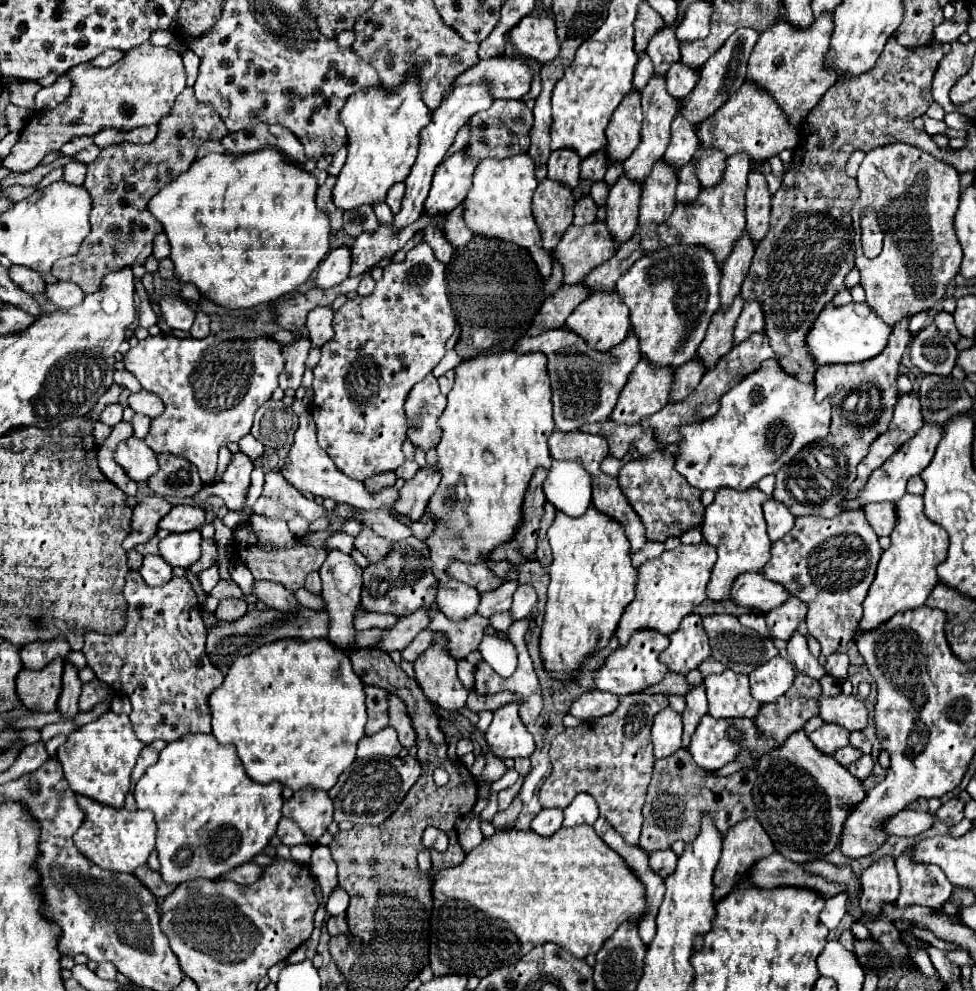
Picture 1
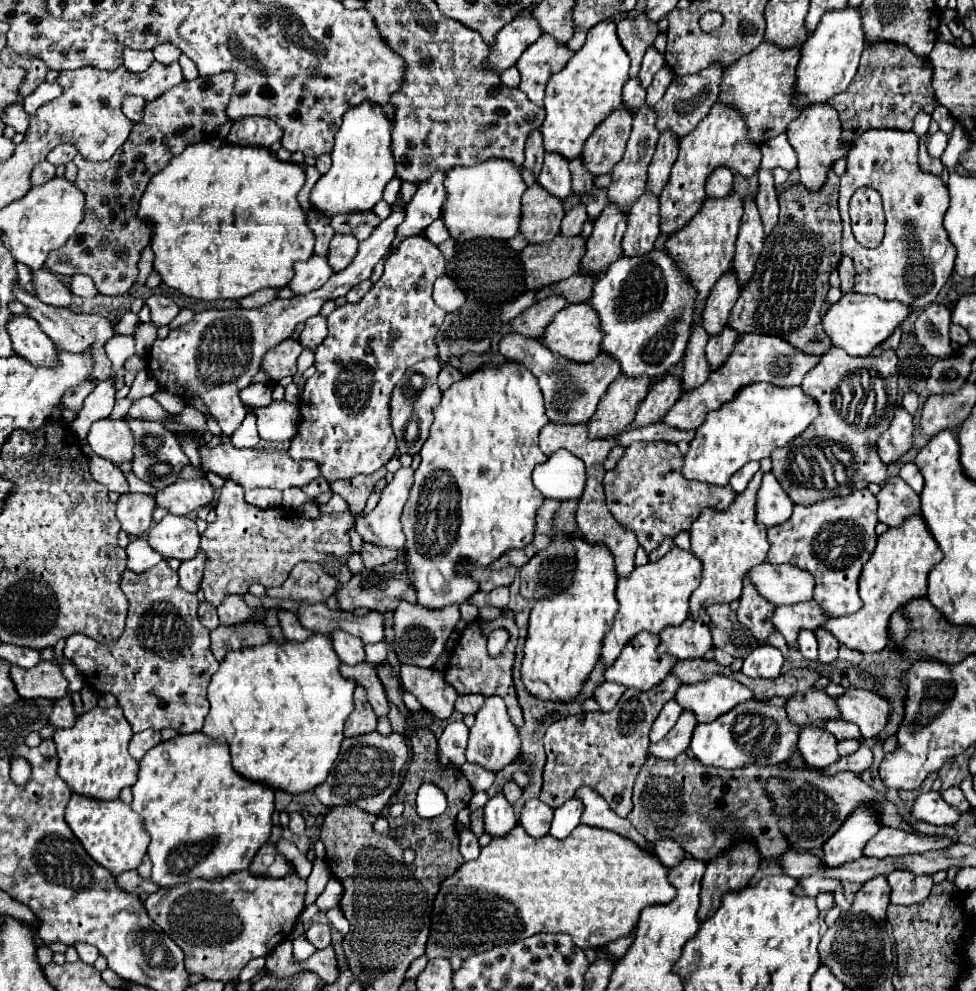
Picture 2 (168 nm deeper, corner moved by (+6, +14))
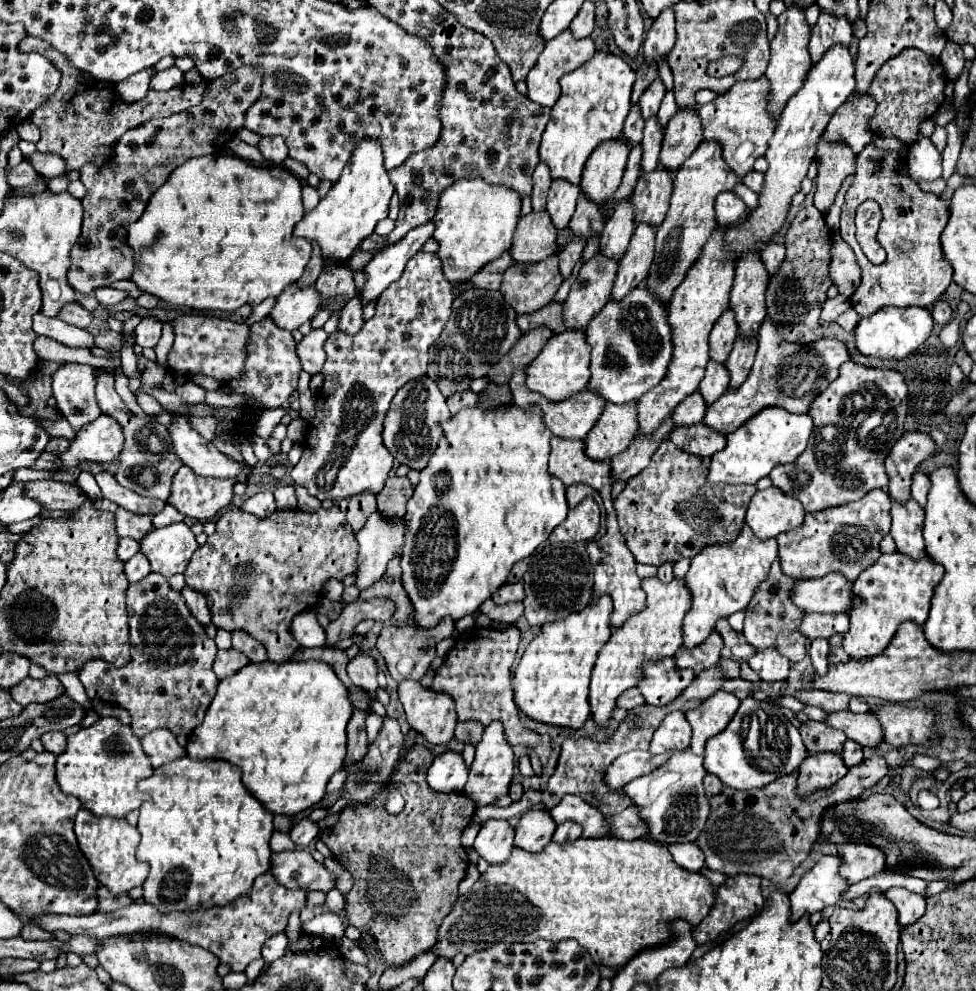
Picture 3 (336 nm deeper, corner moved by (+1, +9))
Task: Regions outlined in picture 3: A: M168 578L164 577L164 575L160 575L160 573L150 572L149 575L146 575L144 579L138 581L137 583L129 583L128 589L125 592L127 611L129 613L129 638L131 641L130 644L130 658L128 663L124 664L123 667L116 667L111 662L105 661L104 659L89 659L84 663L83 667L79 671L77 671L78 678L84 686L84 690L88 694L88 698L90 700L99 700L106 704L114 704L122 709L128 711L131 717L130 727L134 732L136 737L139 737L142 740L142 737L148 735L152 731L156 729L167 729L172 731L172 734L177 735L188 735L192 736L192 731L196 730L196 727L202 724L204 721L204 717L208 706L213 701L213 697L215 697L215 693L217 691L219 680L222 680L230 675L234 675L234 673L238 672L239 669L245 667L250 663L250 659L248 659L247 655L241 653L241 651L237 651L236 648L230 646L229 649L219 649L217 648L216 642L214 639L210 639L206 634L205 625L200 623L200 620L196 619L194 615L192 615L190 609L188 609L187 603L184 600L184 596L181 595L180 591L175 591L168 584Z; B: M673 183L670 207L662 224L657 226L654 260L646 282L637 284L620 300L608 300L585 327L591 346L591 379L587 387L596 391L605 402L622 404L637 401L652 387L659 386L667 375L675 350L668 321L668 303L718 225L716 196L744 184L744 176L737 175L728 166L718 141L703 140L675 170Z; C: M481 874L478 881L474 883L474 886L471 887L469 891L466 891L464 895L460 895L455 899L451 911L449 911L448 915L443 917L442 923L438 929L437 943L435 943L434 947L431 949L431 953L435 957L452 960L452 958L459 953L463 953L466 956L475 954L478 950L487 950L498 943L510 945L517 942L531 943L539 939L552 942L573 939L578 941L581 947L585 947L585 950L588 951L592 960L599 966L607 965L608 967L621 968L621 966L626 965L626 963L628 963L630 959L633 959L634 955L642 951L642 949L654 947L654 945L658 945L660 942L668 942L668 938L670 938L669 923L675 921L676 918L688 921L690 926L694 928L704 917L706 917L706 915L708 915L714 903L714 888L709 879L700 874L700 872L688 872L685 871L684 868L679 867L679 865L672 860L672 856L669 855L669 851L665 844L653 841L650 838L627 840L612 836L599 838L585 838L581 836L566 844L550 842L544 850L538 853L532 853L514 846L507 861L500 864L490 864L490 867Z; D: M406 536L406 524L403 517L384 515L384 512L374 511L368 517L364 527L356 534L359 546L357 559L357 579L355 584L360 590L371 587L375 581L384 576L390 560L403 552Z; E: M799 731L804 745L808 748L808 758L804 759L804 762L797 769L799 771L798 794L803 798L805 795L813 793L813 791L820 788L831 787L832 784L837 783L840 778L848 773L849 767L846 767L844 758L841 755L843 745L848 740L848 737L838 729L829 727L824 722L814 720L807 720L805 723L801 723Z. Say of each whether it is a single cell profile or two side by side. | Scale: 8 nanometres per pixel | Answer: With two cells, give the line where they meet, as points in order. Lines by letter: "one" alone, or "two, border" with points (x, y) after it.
A: two, border (217, 648), (212, 669), (219, 679)
B: two, border (646, 282), (656, 294), (667, 304)
C: one
D: one
E: two, border (840, 753), (823, 750), (808, 754)

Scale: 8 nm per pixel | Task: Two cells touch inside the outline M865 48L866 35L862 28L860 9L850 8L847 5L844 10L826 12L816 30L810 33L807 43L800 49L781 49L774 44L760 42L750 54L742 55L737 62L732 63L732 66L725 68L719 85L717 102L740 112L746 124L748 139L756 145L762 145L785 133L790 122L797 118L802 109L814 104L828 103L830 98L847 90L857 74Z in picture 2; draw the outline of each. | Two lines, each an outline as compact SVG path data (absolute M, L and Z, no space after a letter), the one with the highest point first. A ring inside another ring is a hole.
M847 5L844 10L826 12L816 30L810 33L807 43L800 47L792 104L804 109L814 104L828 103L830 98L847 90L857 74L865 48L866 35L862 28L860 9Z
M764 41L723 71L717 102L733 107L742 114L748 139L756 145L785 133L790 122L802 112L792 104L800 53L800 49L781 49Z

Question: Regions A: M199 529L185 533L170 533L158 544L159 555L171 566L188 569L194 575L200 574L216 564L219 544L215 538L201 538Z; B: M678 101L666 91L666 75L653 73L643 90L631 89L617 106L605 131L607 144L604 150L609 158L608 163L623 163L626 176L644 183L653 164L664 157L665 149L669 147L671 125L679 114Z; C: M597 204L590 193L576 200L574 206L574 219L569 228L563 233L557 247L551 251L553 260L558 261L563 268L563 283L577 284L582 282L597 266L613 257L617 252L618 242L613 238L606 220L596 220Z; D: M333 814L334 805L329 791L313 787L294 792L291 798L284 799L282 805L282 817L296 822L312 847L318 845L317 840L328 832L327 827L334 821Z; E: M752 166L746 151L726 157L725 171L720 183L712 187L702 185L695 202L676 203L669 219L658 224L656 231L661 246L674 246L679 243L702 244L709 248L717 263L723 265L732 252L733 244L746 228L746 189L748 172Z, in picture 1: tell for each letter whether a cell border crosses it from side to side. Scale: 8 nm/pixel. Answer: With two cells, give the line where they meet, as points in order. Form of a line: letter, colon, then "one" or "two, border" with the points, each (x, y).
A: two, border (202, 539), (200, 555), (188, 569)
B: two, border (640, 91), (642, 120), (639, 141), (623, 163)
C: two, border (595, 220), (579, 226), (572, 223)
D: one
E: one

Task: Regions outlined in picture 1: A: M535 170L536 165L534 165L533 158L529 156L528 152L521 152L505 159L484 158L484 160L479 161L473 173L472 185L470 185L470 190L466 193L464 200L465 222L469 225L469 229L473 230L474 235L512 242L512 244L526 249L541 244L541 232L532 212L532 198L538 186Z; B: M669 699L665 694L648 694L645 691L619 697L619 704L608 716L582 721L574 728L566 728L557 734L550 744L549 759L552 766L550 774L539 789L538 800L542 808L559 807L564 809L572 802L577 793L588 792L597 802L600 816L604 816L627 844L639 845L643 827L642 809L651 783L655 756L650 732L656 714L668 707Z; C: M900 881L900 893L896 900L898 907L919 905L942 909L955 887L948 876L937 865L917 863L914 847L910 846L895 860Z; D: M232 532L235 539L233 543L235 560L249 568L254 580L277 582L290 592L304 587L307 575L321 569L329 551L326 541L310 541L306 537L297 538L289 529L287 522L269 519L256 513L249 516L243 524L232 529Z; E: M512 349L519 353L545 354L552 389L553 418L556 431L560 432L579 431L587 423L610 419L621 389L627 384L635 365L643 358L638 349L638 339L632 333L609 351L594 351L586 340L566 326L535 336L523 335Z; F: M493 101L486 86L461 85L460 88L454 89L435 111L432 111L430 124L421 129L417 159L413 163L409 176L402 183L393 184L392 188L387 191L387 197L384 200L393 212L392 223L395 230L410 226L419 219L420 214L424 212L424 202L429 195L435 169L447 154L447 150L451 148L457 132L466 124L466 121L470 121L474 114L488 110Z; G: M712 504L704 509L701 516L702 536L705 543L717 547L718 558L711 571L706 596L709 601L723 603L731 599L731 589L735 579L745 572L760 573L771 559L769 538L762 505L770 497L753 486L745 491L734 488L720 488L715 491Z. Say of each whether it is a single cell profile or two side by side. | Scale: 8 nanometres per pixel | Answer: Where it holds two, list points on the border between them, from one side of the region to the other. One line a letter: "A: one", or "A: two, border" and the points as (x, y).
A: one
B: one
C: one
D: one
E: one
F: two, border (404, 181), (405, 190), (400, 209), (394, 215)
G: one

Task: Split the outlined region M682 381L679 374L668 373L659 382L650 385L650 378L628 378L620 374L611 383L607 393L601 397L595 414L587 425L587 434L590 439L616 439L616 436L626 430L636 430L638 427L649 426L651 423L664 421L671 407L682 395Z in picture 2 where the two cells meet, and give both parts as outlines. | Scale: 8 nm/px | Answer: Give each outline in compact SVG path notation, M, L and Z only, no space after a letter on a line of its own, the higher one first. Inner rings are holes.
M679 374L664 375L659 382L650 387L627 430L636 430L638 427L664 421L664 415L667 415L682 393L682 381Z
M620 374L601 397L595 414L589 420L588 438L615 440L616 436L626 431L650 387L647 376L628 378Z

